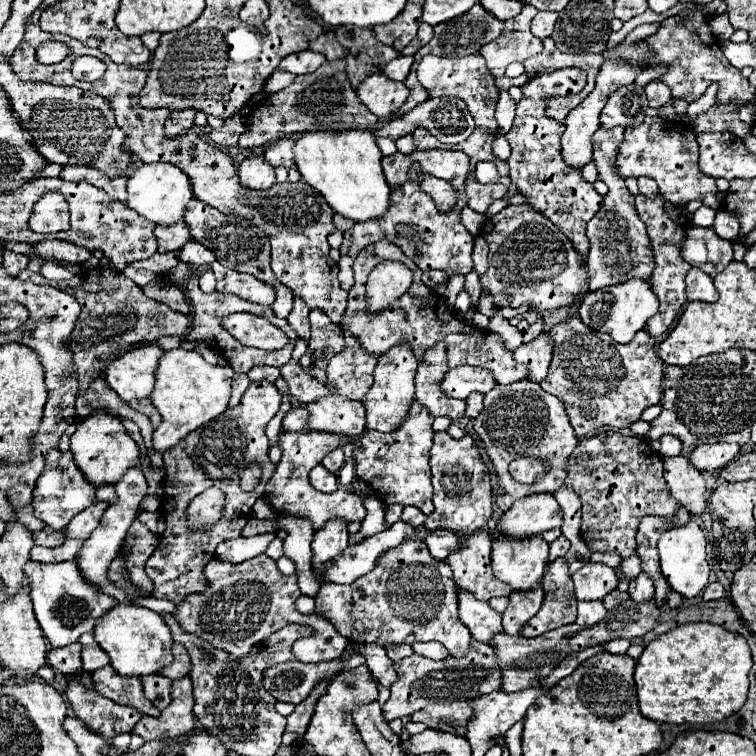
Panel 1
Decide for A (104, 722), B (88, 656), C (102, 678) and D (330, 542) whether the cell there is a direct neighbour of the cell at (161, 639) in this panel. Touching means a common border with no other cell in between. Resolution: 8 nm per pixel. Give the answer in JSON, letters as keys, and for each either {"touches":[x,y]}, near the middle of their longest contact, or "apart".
{"A":"apart","B":{"touches":[101,647]},"C":{"touches":[121,674]},"D":"apart"}

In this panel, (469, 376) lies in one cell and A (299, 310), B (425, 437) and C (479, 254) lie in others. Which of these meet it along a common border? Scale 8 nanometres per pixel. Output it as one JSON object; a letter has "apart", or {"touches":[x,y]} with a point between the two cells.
{"A":"apart","B":"apart","C":"apart"}

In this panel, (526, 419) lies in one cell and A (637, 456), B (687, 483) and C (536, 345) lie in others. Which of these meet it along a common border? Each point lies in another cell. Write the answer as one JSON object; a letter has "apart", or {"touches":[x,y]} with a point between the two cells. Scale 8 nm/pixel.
{"A":{"touches":[567,462]},"B":"apart","C":{"touches":[532,381]}}

